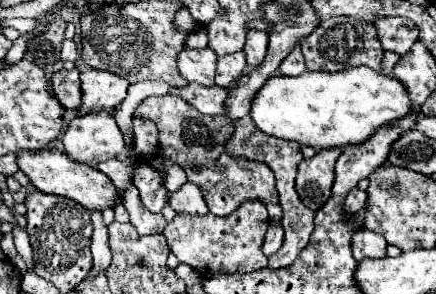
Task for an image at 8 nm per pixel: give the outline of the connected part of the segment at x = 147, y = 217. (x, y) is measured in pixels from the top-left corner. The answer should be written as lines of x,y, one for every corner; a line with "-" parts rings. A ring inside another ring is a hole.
130,184
124,190
122,204
124,204
124,208
130,214
130,224
138,230
140,236
146,236
146,234
162,234
162,230
166,228
166,220
164,220
162,214
152,214
152,212
148,212
142,206
140,196
138,196
138,188
134,184

